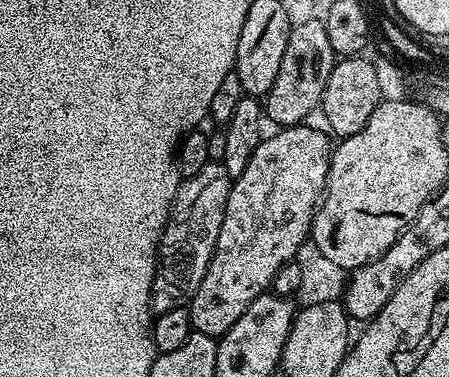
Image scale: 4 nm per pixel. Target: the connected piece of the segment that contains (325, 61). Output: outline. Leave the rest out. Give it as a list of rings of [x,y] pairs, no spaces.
[[[321,18],[293,24],[284,58],[280,61],[280,73],[276,73],[272,89],[264,96],[265,118],[278,123],[274,125],[279,128],[305,124],[309,120],[306,118],[319,110],[324,85],[328,85],[335,62],[332,41],[328,41],[328,29]]]

